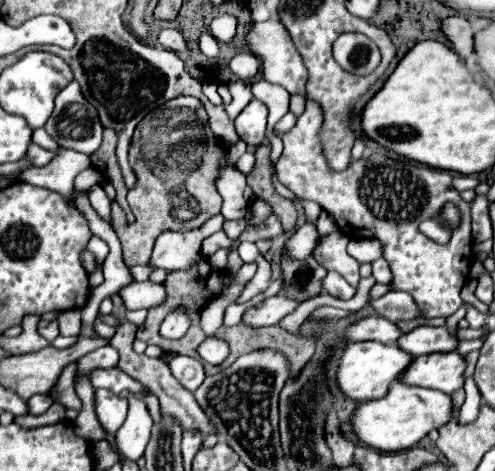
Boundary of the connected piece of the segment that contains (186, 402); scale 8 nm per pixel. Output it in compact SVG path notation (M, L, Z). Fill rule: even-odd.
M122 320L122 324L118 326L114 338L110 340L110 346L114 346L114 348L118 350L118 354L120 354L118 366L120 366L128 376L132 376L134 380L138 380L140 384L146 384L146 386L150 388L150 392L154 392L154 394L158 396L162 412L168 414L168 416L174 416L174 418L180 422L180 426L182 426L184 430L200 432L200 434L204 434L204 436L216 434L216 430L212 428L208 416L202 412L202 408L200 408L198 402L194 400L192 392L186 390L186 388L172 376L168 364L166 364L162 358L148 358L148 356L144 356L144 354L136 354L136 352L132 350L134 334L136 334L136 326L132 326L128 320Z

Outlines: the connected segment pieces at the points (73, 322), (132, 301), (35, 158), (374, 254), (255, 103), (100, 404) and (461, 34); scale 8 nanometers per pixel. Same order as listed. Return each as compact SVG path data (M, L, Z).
M69 310L58 315L59 331L62 336L78 336L81 328L81 310Z
M134 282L126 288L120 290L120 296L124 300L124 306L128 310L140 310L140 308L154 308L154 306L160 306L166 298L166 288L162 284L156 284L156 282Z
M30 144L28 146L28 156L30 156L30 160L32 160L32 164L34 166L44 166L44 164L48 164L48 160L52 158L52 152L48 152L48 150L44 150L44 148L40 148L38 144Z
M350 240L348 242L348 254L352 258L356 258L360 264L364 262L372 262L376 258L382 256L382 248L376 240Z
M252 98L236 118L236 132L240 140L244 140L248 146L258 146L266 136L266 118L268 108L260 100Z
M96 390L96 408L98 408L98 418L102 420L104 430L108 434L116 434L116 430L126 420L128 400L106 390Z
M448 16L440 22L440 30L452 44L454 52L460 58L468 58L472 54L472 28L464 16Z

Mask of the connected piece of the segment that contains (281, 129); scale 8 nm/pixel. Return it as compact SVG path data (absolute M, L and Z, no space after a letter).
M286 112L286 114L278 120L278 124L274 126L274 130L276 130L278 134L286 134L294 124L296 124L296 116L294 116L292 112Z

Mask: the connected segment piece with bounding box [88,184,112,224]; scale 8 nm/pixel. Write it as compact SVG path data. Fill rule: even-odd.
M96 184L96 186L92 186L92 188L88 190L88 198L90 198L90 204L92 204L92 208L96 210L96 214L98 214L102 220L106 220L108 224L112 224L110 200L108 200L108 196L104 194L104 190L102 190L100 184Z

